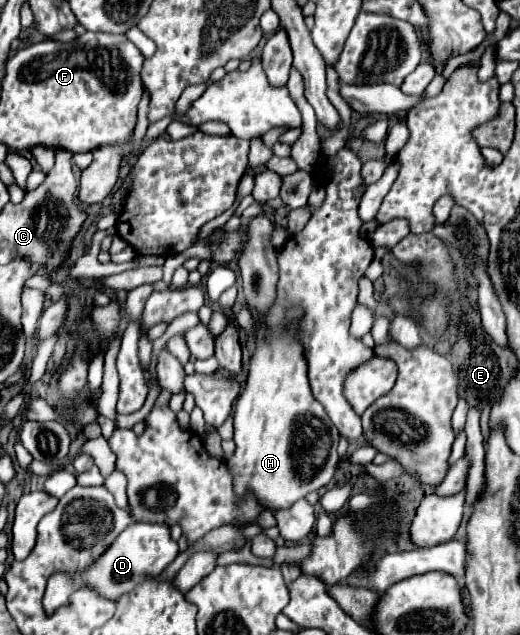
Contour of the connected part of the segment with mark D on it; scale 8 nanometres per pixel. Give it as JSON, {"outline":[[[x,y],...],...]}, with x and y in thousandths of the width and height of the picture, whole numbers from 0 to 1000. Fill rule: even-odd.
{"outline":[[[256,820],[210,858],[210,865],[198,874],[190,874],[190,880],[179,883],[163,899],[152,899],[152,902],[140,902],[140,906],[137,902],[125,902],[125,899],[110,899],[110,902],[102,902],[94,909],[90,928],[87,928],[87,940],[83,940],[87,962],[90,962],[90,969],[98,969],[117,953],[133,953],[140,931],[148,931],[156,924],[167,924],[167,928],[183,931],[194,940],[206,940],[206,943],[225,946],[233,937],[248,934],[263,918],[271,918],[271,912],[279,912],[287,906],[290,909],[306,906],[337,880],[340,871],[344,871],[344,861],[329,849],[325,830]]]}

